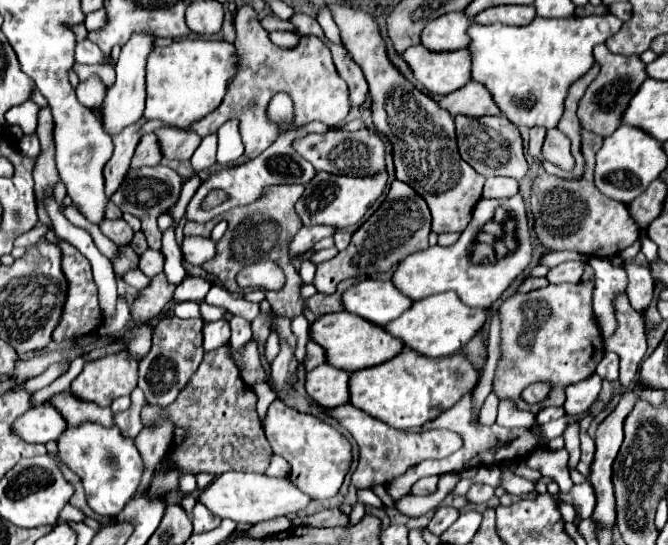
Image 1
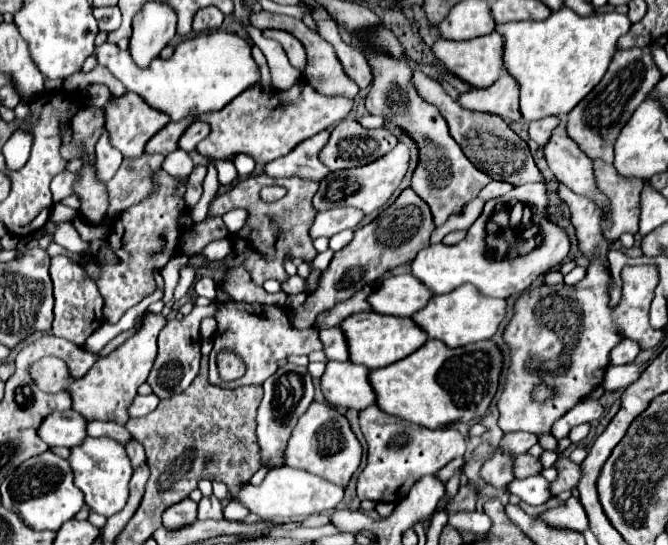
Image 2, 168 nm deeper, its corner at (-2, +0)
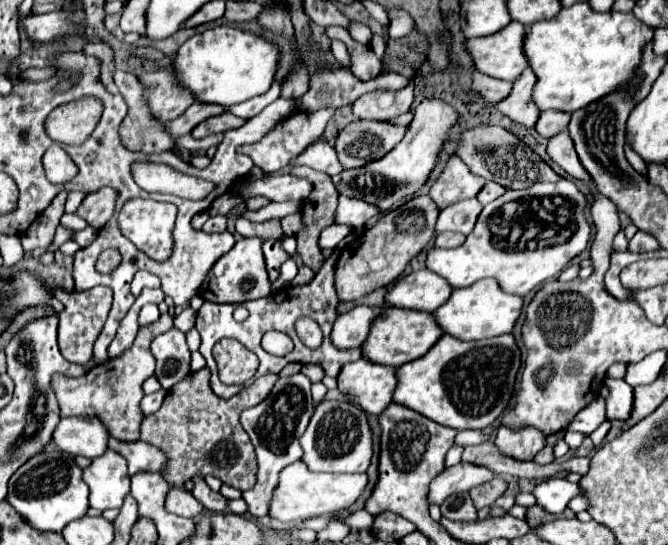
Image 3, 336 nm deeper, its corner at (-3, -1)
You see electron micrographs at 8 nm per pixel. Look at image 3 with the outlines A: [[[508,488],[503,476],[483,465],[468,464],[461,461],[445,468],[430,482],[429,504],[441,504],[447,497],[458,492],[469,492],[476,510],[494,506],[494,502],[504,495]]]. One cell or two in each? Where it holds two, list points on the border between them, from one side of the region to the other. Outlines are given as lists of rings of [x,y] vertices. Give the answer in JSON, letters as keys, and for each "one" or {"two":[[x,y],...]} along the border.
{"A":{"two":[[497,476],[483,484],[473,486],[468,491]]}}

